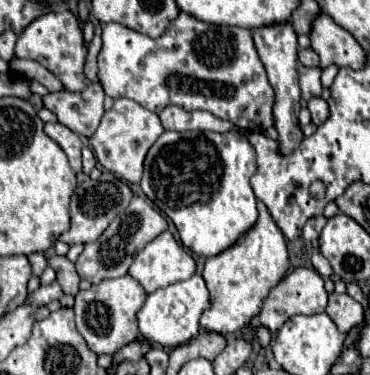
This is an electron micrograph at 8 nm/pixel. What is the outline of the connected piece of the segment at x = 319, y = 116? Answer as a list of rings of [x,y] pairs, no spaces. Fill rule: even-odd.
[[[313,97],[313,99],[309,101],[309,111],[311,111],[311,119],[313,119],[315,125],[323,123],[323,121],[329,117],[329,105],[327,105],[327,101],[321,99],[321,97]]]

